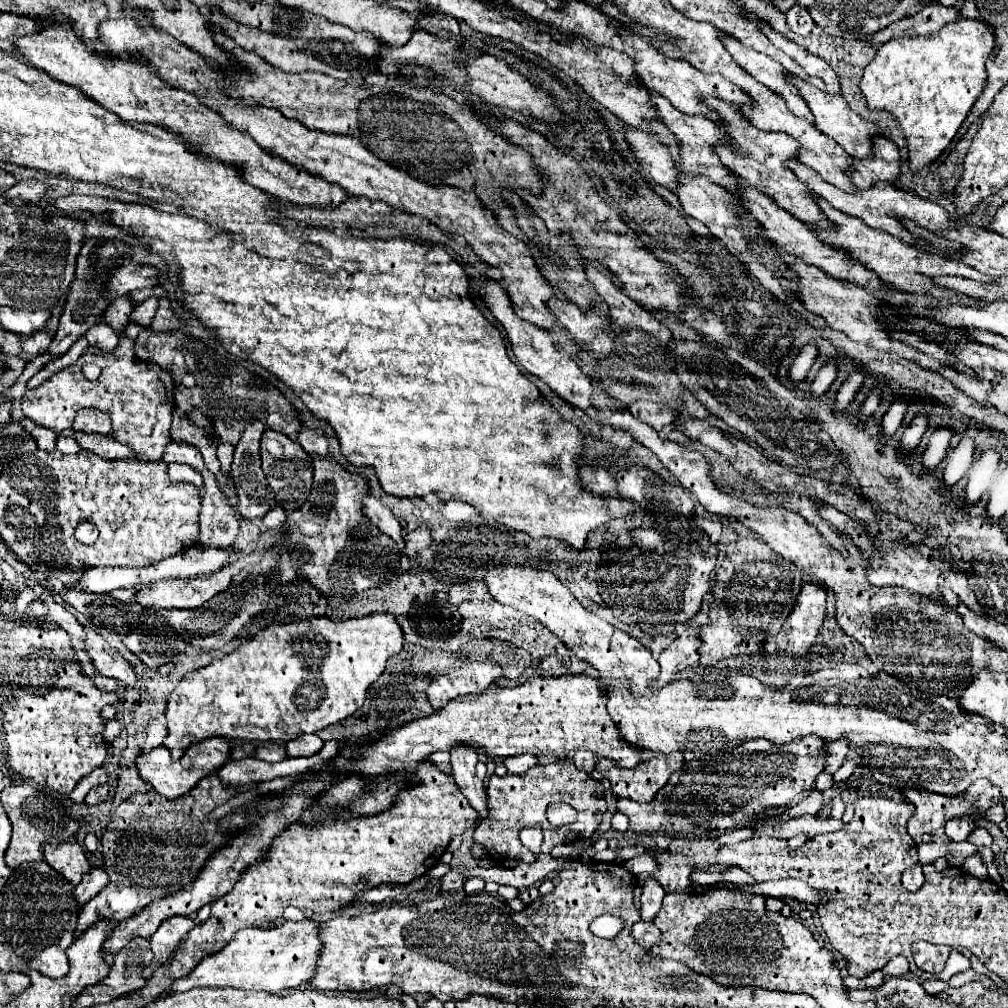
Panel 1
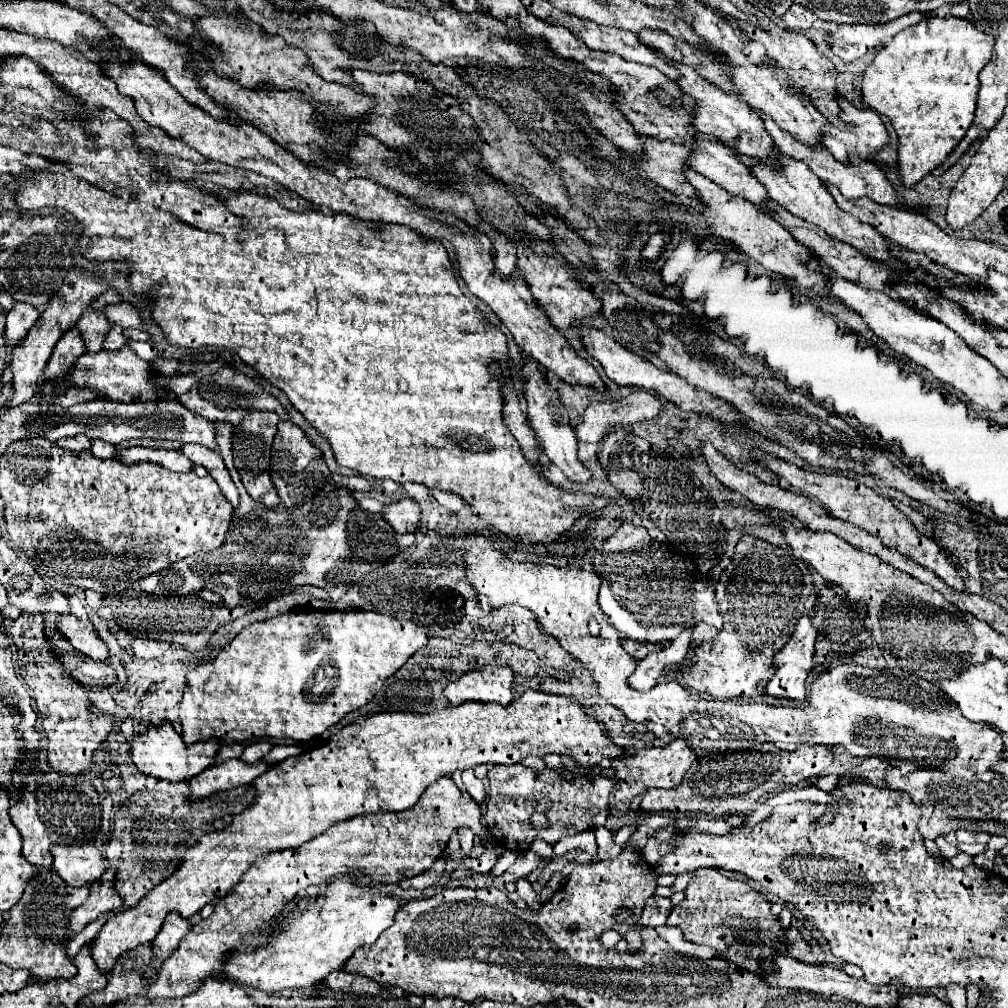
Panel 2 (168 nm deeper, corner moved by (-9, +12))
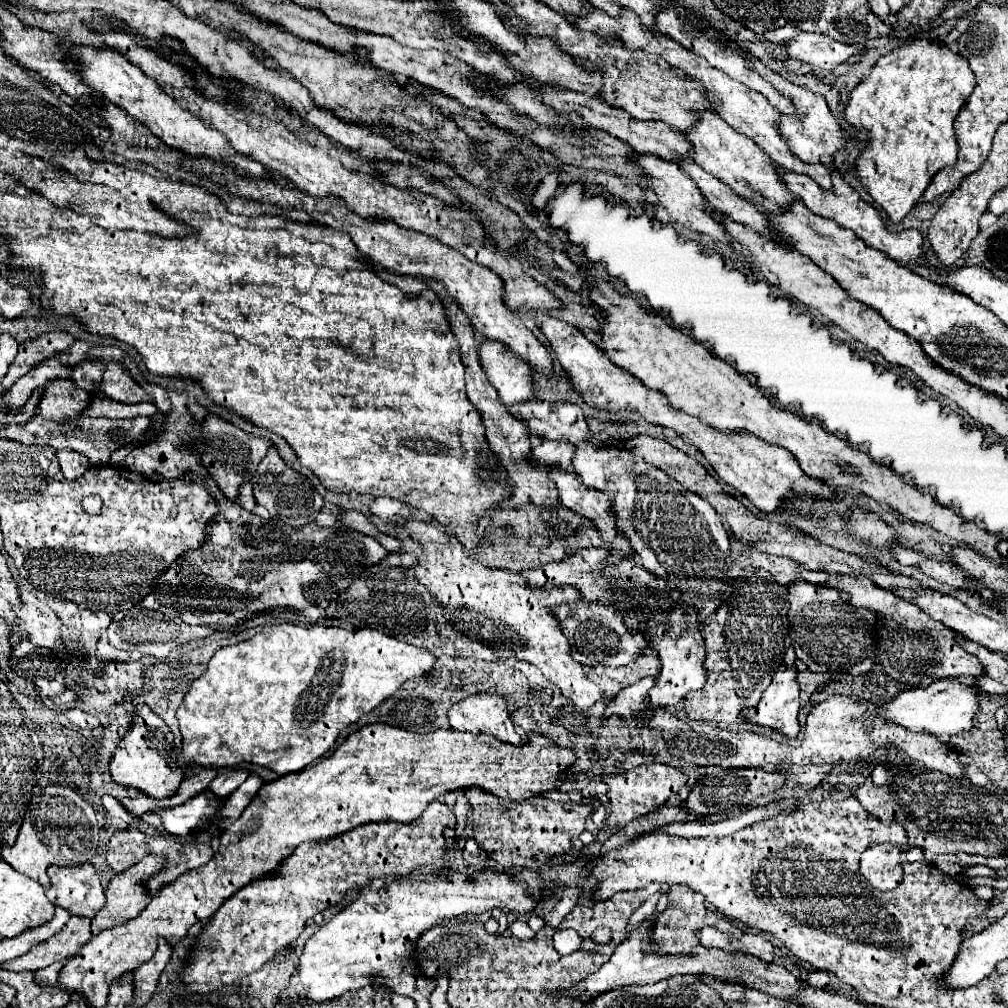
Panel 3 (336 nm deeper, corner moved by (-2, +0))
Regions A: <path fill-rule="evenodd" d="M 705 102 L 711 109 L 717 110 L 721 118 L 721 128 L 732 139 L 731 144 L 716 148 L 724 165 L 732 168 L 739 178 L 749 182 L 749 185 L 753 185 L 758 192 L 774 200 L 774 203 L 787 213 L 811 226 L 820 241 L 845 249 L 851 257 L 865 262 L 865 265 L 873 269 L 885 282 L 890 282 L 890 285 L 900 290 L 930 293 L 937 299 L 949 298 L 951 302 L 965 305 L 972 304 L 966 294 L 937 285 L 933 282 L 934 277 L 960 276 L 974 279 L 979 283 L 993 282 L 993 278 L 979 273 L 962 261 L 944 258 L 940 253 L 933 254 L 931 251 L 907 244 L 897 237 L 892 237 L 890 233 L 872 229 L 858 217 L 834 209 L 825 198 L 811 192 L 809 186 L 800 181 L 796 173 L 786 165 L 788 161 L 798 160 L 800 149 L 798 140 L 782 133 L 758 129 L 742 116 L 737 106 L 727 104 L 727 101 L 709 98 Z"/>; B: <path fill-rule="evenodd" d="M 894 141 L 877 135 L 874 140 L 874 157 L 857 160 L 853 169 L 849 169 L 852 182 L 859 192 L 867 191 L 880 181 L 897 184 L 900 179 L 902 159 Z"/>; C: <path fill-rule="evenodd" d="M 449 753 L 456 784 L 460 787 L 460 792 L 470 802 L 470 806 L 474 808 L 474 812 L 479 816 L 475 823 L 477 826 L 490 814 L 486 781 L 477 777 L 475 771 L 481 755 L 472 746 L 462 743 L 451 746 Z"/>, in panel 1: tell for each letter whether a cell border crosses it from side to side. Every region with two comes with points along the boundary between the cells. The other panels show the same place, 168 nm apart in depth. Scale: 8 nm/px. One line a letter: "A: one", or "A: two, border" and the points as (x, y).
A: two, border (811, 192), (819, 208), (834, 225), (832, 228), (822, 229), (811, 227)
B: one
C: one

